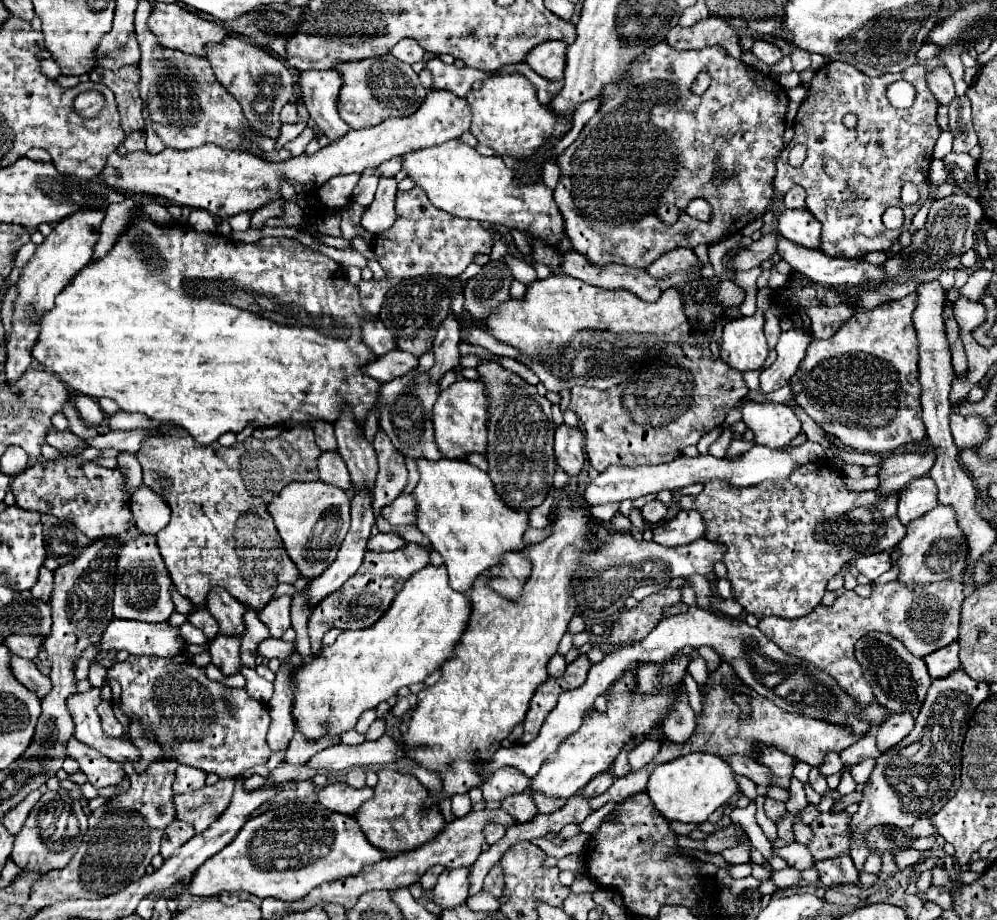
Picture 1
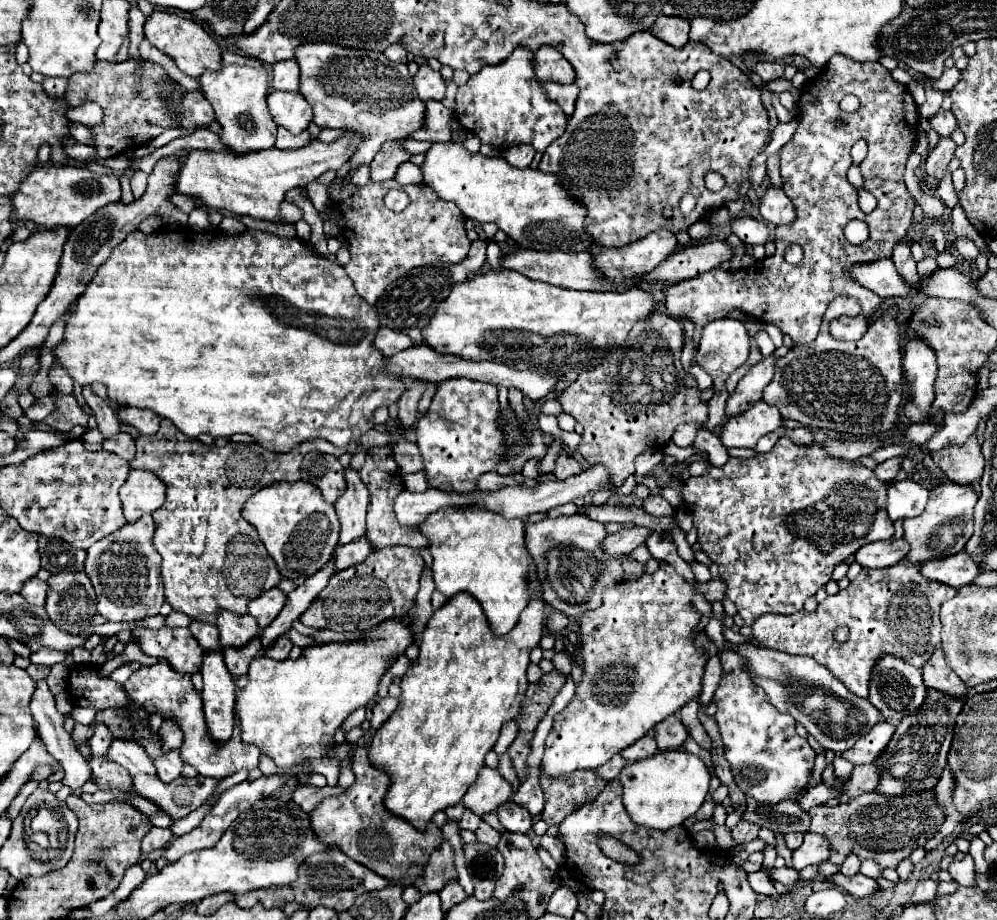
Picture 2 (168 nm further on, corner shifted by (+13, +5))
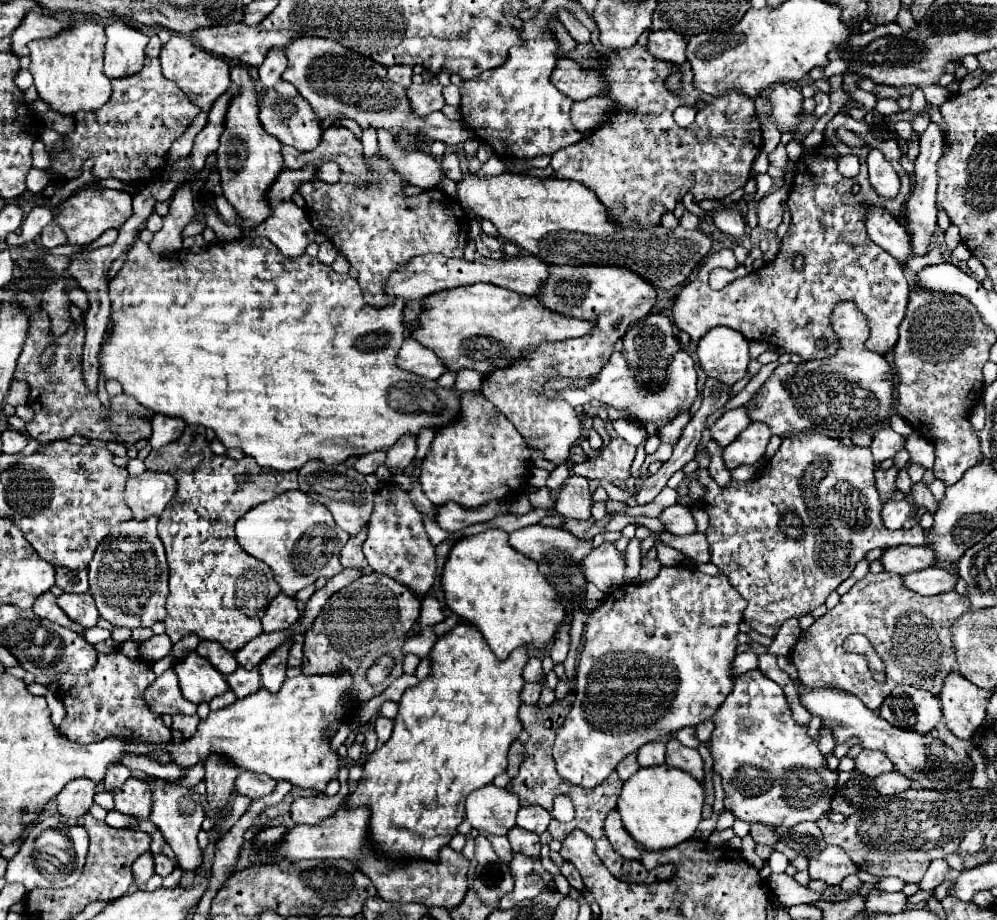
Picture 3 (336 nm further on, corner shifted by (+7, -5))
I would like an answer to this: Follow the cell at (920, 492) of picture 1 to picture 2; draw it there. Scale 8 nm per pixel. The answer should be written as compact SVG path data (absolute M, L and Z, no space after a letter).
M904 479L888 485L886 511L892 521L916 517L924 511L928 501L928 489L916 481Z

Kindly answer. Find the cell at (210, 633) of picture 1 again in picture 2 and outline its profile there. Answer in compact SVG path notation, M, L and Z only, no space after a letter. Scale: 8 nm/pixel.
M192 621L190 627L192 635L196 637L196 641L200 641L200 645L208 651L208 649L222 649L220 645L220 633L214 625L208 625L208 623L202 623L202 621Z

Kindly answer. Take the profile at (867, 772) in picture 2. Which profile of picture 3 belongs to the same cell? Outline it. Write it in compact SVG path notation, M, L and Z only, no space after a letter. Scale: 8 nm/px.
M892 771L892 773L884 773L884 775L876 777L874 787L880 795L898 795L900 791L910 789L910 781L904 775Z

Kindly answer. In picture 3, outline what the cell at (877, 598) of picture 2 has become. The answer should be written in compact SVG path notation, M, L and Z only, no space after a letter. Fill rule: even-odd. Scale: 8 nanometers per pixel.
M888 571L878 575L868 573L864 579L856 581L846 595L840 597L840 603L834 609L826 611L826 615L816 619L798 637L790 659L794 657L798 679L806 685L830 685L842 691L850 691L872 711L882 705L886 695L890 695L898 683L910 683L938 695L942 689L942 679L956 665L948 627L966 611L970 611L970 601L956 591L924 597L910 591L898 575L890 575ZM852 633L866 635L872 649L886 665L884 683L872 677L864 653L856 655L844 651L842 643Z

